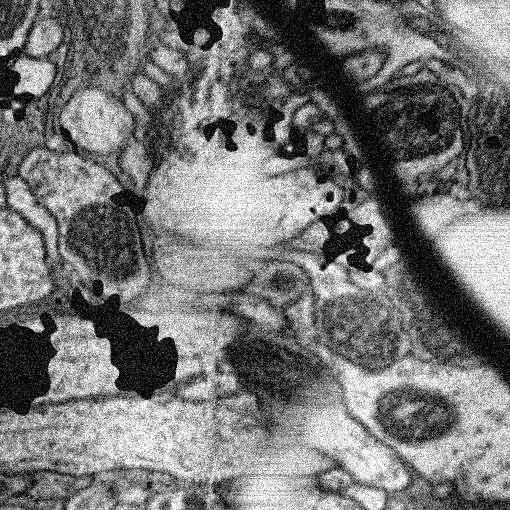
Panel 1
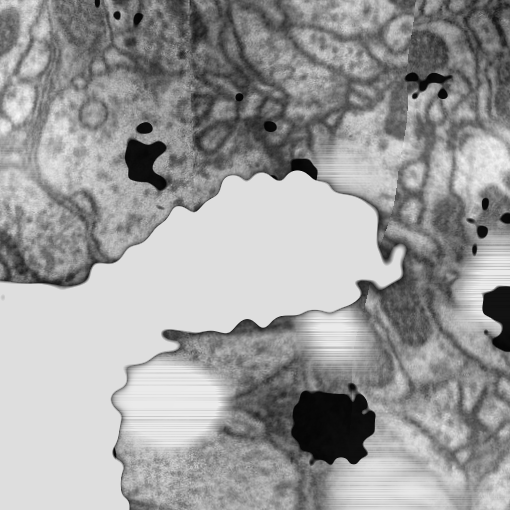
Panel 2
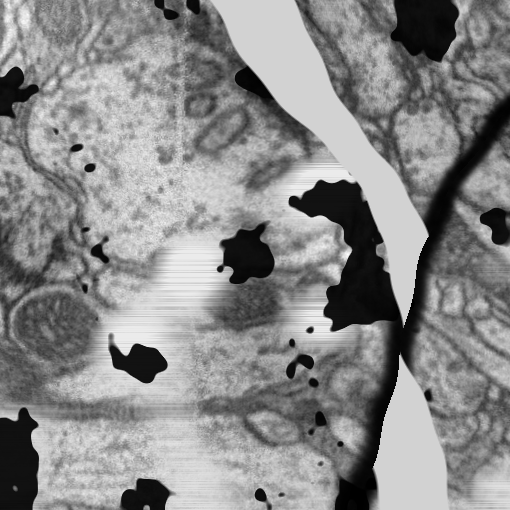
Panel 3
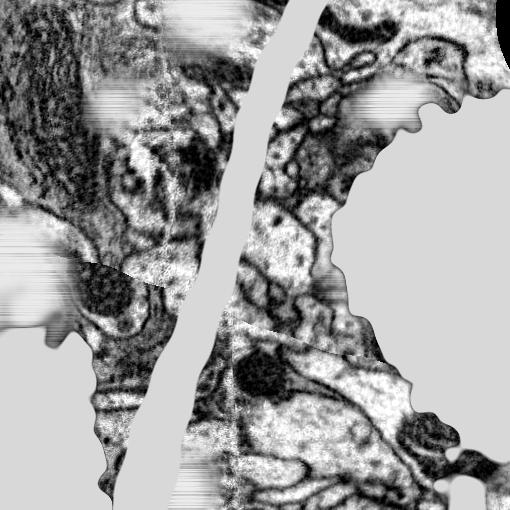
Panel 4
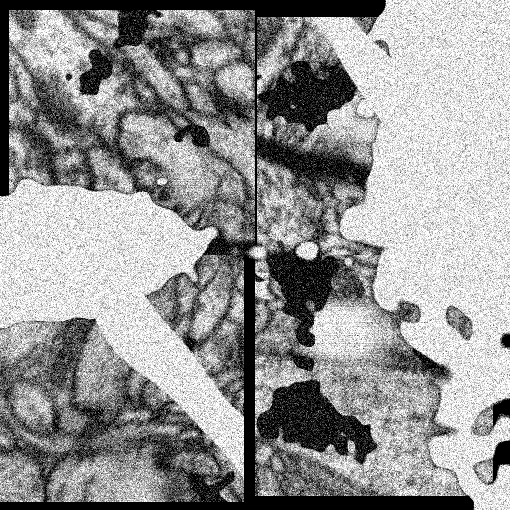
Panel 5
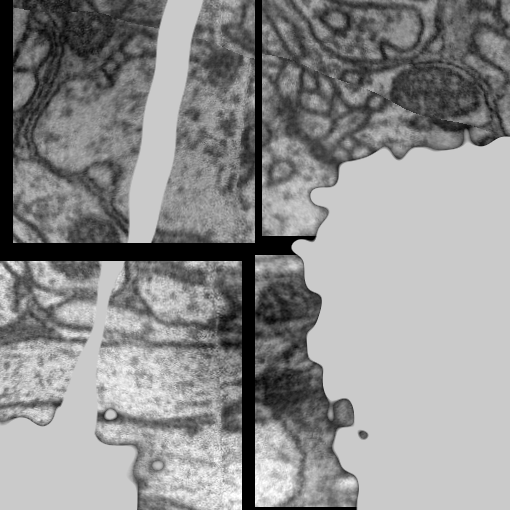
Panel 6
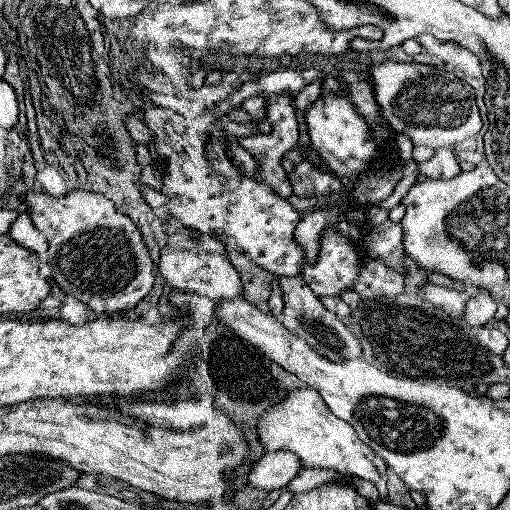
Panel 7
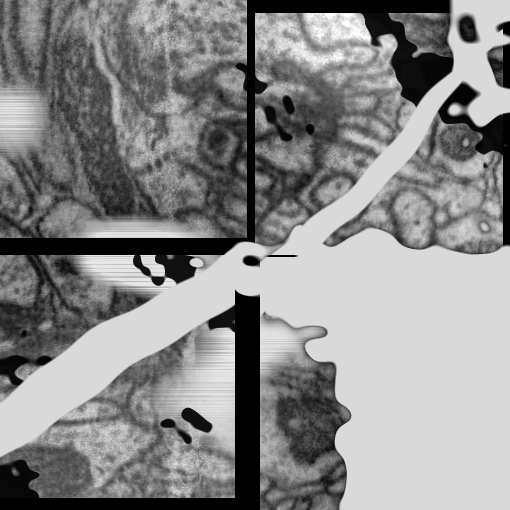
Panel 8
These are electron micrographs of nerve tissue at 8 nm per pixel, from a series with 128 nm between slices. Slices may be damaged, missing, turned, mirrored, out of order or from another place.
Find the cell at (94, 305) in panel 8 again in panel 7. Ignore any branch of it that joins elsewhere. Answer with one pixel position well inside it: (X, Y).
(96, 251)

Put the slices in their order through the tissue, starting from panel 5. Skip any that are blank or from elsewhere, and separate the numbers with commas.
5, 3, 2, 6, 1, 7, 4, 8

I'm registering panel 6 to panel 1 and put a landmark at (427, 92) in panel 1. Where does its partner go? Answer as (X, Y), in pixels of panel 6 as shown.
(450, 78)

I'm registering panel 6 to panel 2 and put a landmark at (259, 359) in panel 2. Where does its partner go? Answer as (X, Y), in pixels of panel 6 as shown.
(289, 350)

